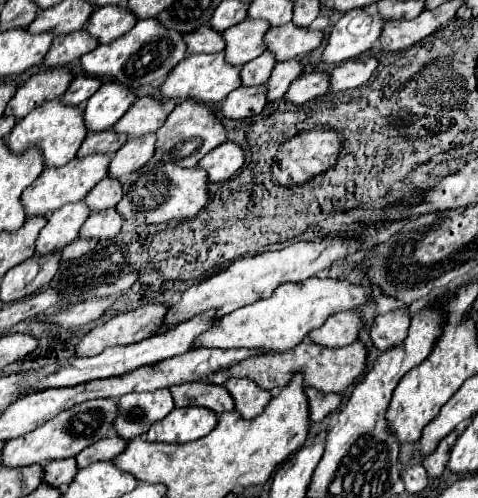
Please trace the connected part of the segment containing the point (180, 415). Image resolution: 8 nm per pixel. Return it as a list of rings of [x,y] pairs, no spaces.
[[[205,407],[173,409],[165,419],[153,423],[147,441],[155,443],[189,443],[205,437],[217,425],[217,415]]]

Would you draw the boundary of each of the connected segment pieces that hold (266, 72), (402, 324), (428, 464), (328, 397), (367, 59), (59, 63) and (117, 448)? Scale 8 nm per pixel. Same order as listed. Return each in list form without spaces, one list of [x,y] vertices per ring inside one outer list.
[[[265,51],[263,55],[259,55],[257,59],[253,59],[251,63],[241,67],[241,75],[243,75],[243,85],[259,85],[259,83],[267,83],[267,79],[271,77],[271,71],[275,67],[277,59],[271,51]]]
[[[399,307],[397,311],[377,315],[371,329],[369,329],[373,345],[379,351],[385,351],[391,345],[401,343],[407,337],[409,321],[411,321],[411,313],[407,307]]]
[[[455,433],[447,435],[447,437],[435,447],[435,451],[429,453],[427,459],[421,461],[421,465],[425,467],[425,471],[427,471],[431,477],[441,477],[441,475],[443,475],[443,471],[445,471],[445,467],[447,467],[447,461],[449,461],[449,451],[451,451],[451,447],[455,445],[455,439],[457,439]]]
[[[303,387],[307,401],[309,401],[309,419],[311,421],[323,421],[331,411],[335,411],[341,403],[341,397],[335,393],[321,393],[313,387]]]
[[[363,55],[359,59],[343,61],[339,67],[331,71],[331,91],[337,93],[337,91],[361,87],[363,83],[369,81],[377,65],[379,65],[379,59],[375,55]]]
[[[85,29],[69,33],[69,35],[57,35],[43,61],[47,67],[65,67],[71,61],[93,51],[97,45],[99,45],[97,37],[87,33]]]
[[[117,435],[109,437],[109,439],[103,439],[99,443],[93,443],[91,447],[83,449],[75,459],[77,459],[77,467],[83,469],[95,461],[111,461],[115,459],[115,455],[119,455],[123,449],[125,449],[127,441],[125,439],[119,439]]]

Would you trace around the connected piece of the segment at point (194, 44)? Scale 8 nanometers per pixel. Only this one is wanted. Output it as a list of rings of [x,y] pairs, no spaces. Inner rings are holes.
[[[209,25],[197,27],[195,31],[185,33],[183,37],[187,39],[189,53],[217,53],[217,51],[225,49],[225,41],[223,41],[221,33],[211,29]]]

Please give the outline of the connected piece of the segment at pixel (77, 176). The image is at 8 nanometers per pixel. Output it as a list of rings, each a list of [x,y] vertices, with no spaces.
[[[91,153],[87,157],[75,157],[73,161],[61,165],[61,167],[45,167],[43,173],[35,179],[31,187],[23,191],[23,207],[27,215],[51,215],[65,203],[75,203],[85,199],[85,195],[101,181],[107,177],[107,169],[111,163],[111,155],[101,155],[101,153]]]

